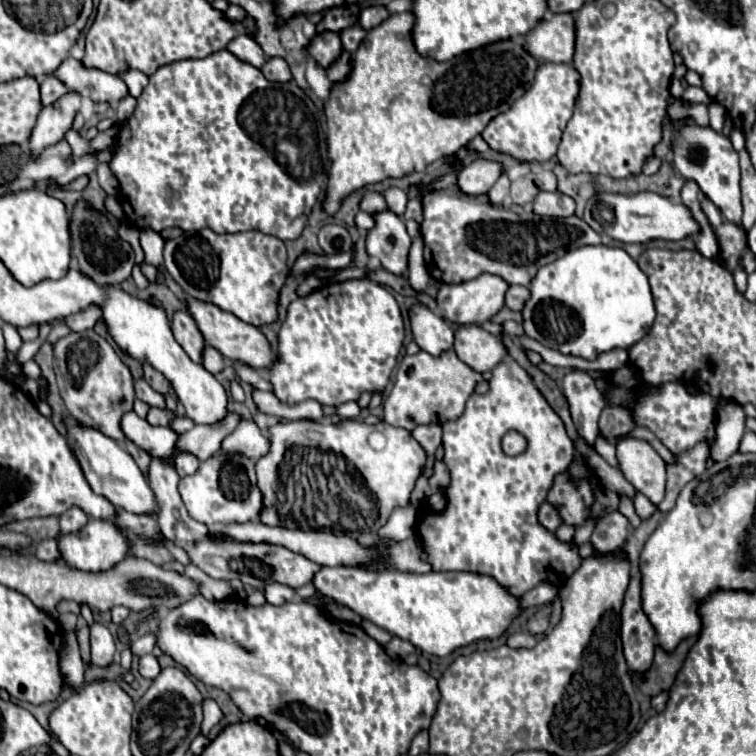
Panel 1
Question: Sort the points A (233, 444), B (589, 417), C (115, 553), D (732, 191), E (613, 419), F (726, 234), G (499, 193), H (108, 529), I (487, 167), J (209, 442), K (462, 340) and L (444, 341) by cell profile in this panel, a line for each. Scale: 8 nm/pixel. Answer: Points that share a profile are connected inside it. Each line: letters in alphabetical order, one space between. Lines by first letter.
A
B
C H
D
E
F
G
I
J
K
L

